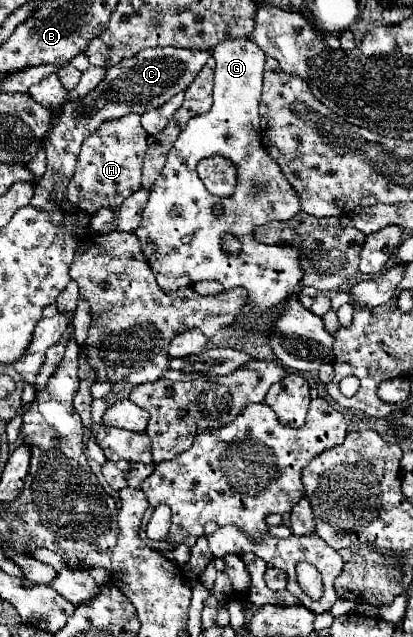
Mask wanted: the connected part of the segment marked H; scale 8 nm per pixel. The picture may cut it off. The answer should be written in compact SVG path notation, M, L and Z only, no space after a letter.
M126 114L116 120L102 122L102 126L82 142L82 150L78 154L76 172L70 178L66 198L70 204L94 214L98 208L108 206L116 208L128 198L134 190L140 190L140 174L142 160L146 154L148 134L140 126L138 114Z

